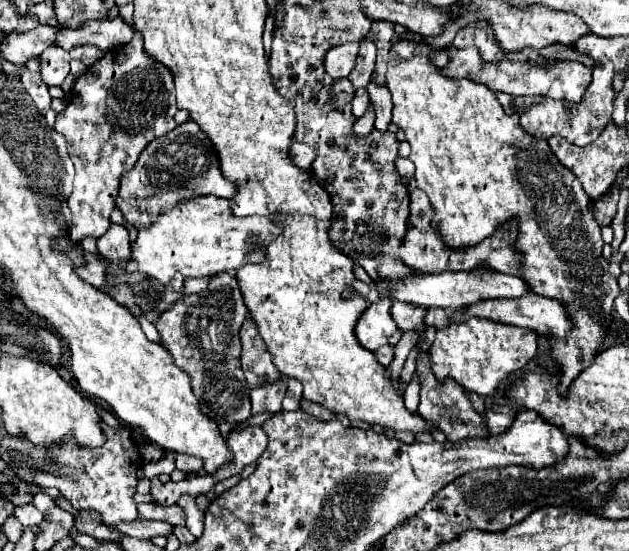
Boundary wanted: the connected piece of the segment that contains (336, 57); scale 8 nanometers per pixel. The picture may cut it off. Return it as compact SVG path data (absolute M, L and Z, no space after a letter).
M335 45L325 53L325 69L333 79L347 77L357 63L357 45Z

